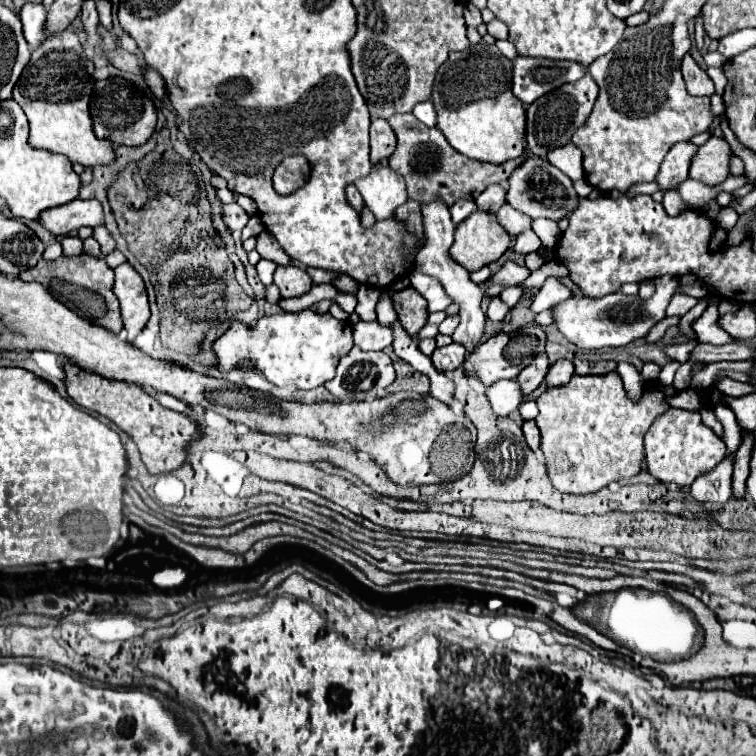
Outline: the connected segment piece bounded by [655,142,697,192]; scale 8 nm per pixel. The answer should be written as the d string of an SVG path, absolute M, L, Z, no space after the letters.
M679 142L671 148L671 152L665 156L665 160L661 164L659 176L655 178L655 182L659 184L659 188L663 192L677 190L679 184L683 180L687 180L691 158L695 152L697 152L697 146L691 142Z

